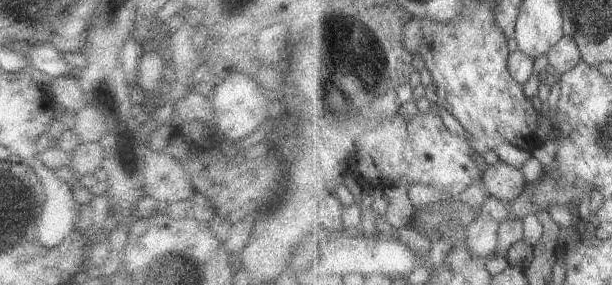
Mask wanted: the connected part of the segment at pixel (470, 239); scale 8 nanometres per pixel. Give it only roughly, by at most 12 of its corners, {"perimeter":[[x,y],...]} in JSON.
{"perimeter":[[490,215],[468,225],[463,244],[472,257],[499,252],[500,221]]}

